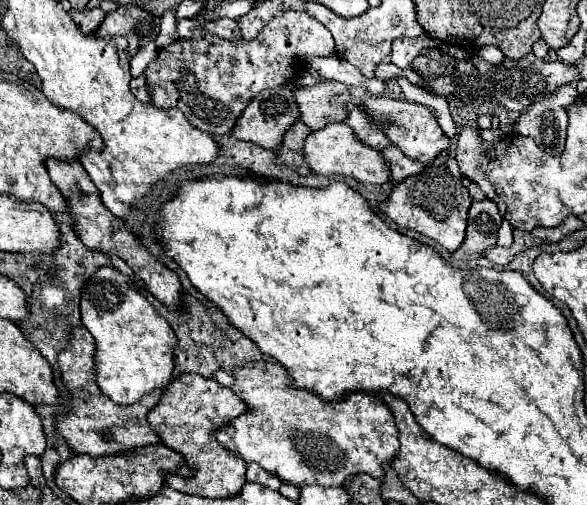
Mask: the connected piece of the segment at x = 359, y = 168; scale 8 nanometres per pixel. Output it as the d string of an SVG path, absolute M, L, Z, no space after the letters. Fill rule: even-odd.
M334 122L322 130L312 132L304 142L304 158L308 168L320 176L350 176L362 184L384 184L390 178L380 152L360 144L360 140L352 136L352 130L344 122Z

